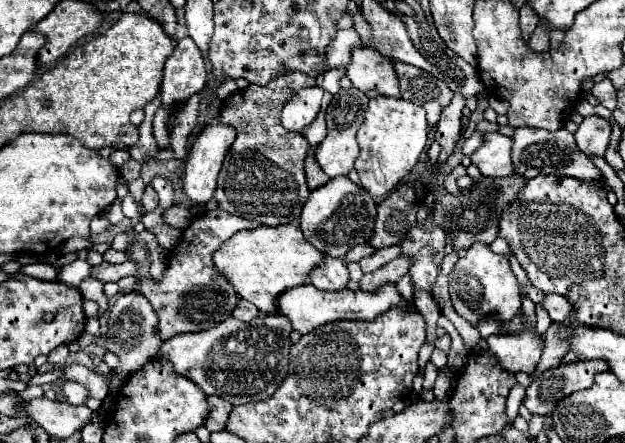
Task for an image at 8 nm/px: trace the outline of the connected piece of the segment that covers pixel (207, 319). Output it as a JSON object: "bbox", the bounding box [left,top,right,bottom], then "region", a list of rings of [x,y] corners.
{"bbox":[136,208,262,340],"region":[[[216,208],[214,212],[204,212],[204,216],[192,218],[190,226],[184,228],[182,238],[174,250],[170,250],[168,266],[164,270],[164,278],[154,282],[152,278],[142,278],[142,284],[136,292],[144,294],[152,308],[160,316],[158,334],[162,340],[170,340],[182,332],[202,332],[210,326],[232,316],[234,306],[238,304],[238,294],[230,280],[220,274],[214,266],[214,250],[218,250],[228,238],[232,238],[240,230],[252,230],[262,226],[256,220],[246,220],[240,216],[230,216],[228,212]]]}

